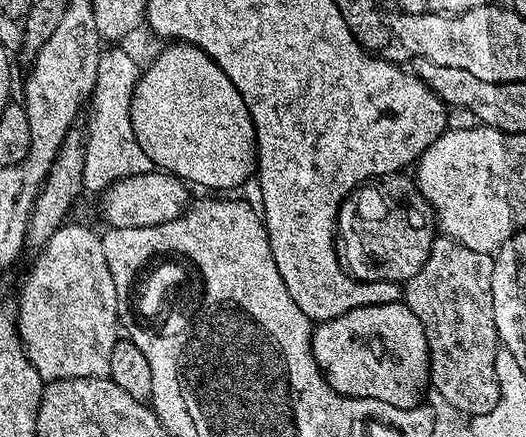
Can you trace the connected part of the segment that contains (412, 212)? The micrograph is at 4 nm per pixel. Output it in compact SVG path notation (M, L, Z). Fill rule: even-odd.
M419 185L412 187L412 192L400 192L400 196L390 196L390 214L384 214L384 230L344 230L347 240L348 257L351 261L350 272L357 275L358 280L395 280L406 282L422 270L426 258L430 258L430 250L438 239L438 221L432 205L420 191Z

